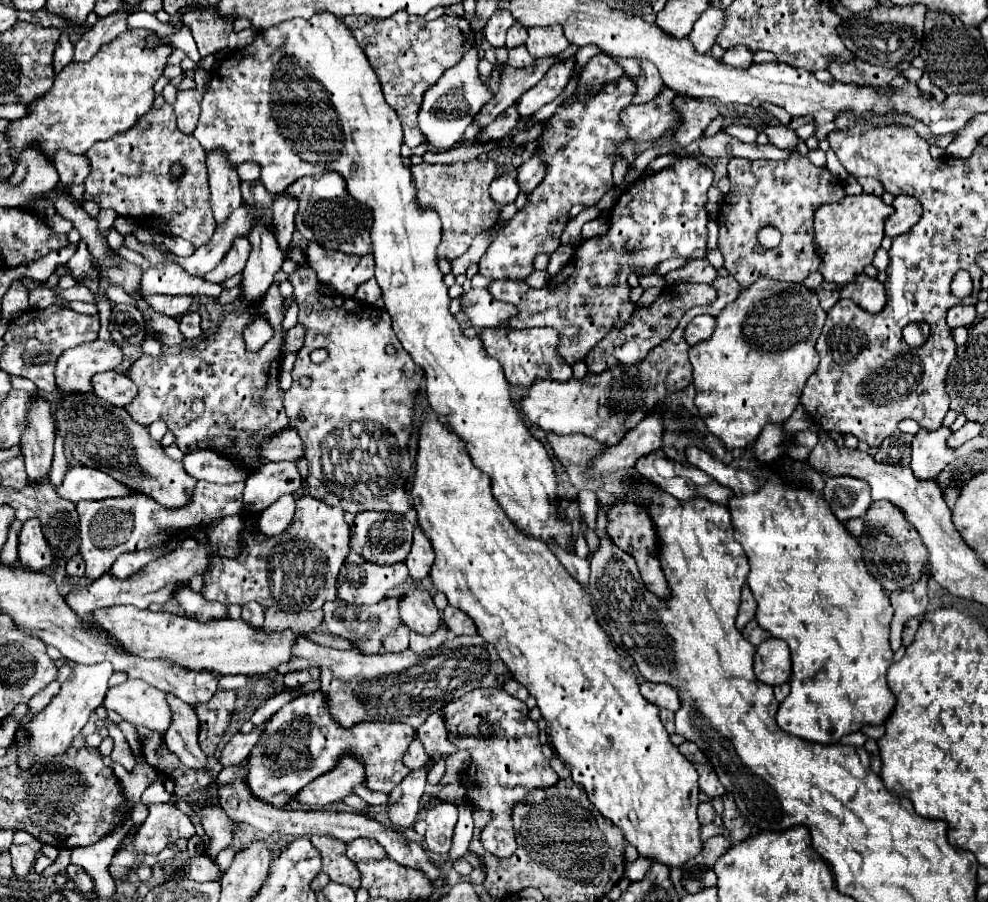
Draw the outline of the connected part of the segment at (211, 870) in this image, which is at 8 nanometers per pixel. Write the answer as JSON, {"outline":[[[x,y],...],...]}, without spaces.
{"outline":[[[191,857],[185,863],[185,877],[195,881],[219,881],[221,869],[209,857]]]}

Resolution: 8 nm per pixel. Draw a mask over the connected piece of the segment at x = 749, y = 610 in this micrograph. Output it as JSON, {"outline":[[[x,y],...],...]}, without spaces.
{"outline":[[[743,585],[743,589],[741,589],[739,615],[737,615],[737,623],[735,623],[739,631],[755,617],[755,609],[757,609],[757,605],[755,605],[755,599],[753,599],[753,595],[751,595],[751,589],[749,589],[747,585]]]}

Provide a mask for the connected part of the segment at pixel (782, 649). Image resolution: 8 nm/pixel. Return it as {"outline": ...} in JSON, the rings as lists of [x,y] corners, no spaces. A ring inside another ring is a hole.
{"outline":[[[769,639],[757,647],[755,675],[767,685],[781,685],[791,679],[791,657],[785,641]]]}

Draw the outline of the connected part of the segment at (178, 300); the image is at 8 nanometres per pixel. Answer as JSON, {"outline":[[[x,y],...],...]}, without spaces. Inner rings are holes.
{"outline":[[[151,295],[145,301],[149,301],[149,305],[153,305],[153,309],[157,309],[157,313],[165,313],[167,317],[181,317],[183,313],[189,311],[193,299],[189,295]]]}

